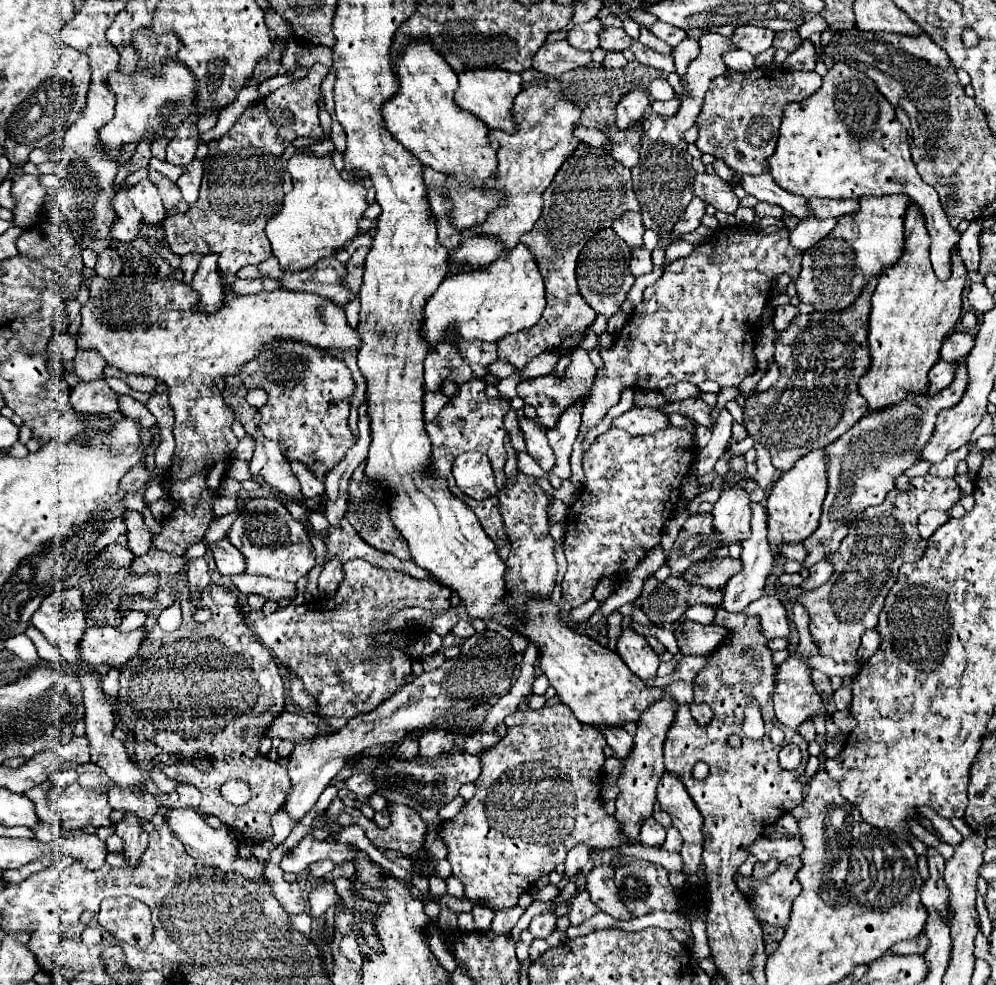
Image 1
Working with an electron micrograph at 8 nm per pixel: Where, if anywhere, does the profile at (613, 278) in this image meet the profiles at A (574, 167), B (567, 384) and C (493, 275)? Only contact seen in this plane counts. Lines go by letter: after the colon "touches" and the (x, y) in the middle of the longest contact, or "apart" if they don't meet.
A: touches (575, 271)
B: apart
C: apart

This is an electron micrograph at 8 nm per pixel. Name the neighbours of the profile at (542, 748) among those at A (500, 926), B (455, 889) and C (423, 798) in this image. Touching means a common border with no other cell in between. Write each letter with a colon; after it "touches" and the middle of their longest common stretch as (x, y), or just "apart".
A: touches (506, 908)
B: touches (461, 883)
C: touches (480, 768)

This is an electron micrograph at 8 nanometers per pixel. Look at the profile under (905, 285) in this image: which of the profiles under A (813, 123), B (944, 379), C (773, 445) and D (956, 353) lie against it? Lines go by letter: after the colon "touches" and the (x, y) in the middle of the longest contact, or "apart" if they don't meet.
A: touches (930, 244)
B: touches (929, 372)
C: touches (868, 348)
D: touches (943, 340)

